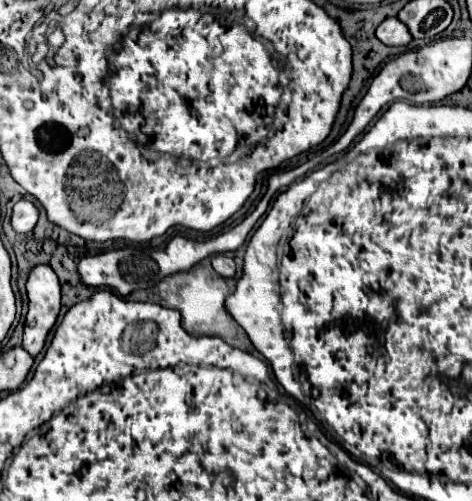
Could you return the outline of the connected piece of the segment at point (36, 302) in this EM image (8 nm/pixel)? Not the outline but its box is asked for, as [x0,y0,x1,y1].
[22,265,60,357]

